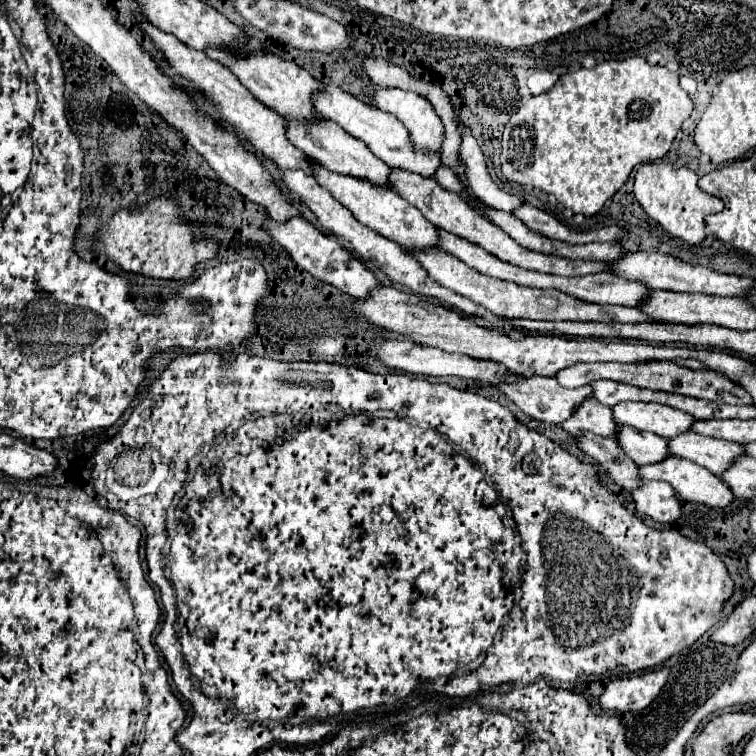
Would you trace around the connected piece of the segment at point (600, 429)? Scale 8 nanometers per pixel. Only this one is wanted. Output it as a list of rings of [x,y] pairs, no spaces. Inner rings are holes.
[[[594,398],[584,400],[584,404],[580,404],[580,408],[576,410],[576,416],[570,416],[568,420],[564,420],[562,428],[570,434],[578,434],[582,430],[590,430],[592,434],[608,436],[608,438],[614,438],[616,434],[612,410]]]

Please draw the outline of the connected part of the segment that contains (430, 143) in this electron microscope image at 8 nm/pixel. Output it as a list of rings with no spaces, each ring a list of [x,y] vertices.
[[[376,84],[366,86],[366,96],[370,98],[374,108],[394,114],[408,128],[408,132],[412,136],[412,144],[416,144],[416,148],[420,148],[422,152],[436,152],[436,156],[440,158],[440,148],[444,142],[444,124],[442,124],[440,116],[436,116],[436,110],[432,110],[432,106],[426,98],[422,98],[416,92],[388,88],[388,86],[376,86]]]

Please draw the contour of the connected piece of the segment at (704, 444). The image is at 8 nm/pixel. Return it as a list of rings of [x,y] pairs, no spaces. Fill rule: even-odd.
[[[684,432],[684,436],[674,436],[668,442],[668,452],[672,452],[678,458],[692,460],[712,474],[722,474],[734,458],[744,454],[744,448],[736,442],[706,438],[696,432]]]

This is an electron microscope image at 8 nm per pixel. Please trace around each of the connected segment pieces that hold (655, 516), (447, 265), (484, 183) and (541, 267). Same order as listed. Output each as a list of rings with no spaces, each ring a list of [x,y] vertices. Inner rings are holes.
[[[642,480],[632,498],[638,514],[650,516],[656,522],[676,522],[680,518],[680,502],[674,494],[674,488],[666,482]]]
[[[428,250],[428,252],[408,252],[418,264],[436,280],[440,286],[454,290],[456,294],[488,308],[497,316],[507,318],[523,318],[535,320],[535,314],[550,314],[556,321],[598,321],[604,323],[610,322],[650,322],[652,318],[638,312],[636,308],[628,306],[600,306],[600,304],[584,304],[584,300],[576,300],[574,296],[568,296],[560,290],[538,290],[538,288],[524,288],[506,280],[496,280],[490,276],[484,276],[482,272],[476,272],[474,268],[468,268],[462,260],[456,256],[442,252],[442,250]]]
[[[458,124],[458,128],[462,132],[462,144],[458,150],[458,158],[464,168],[464,178],[468,182],[468,188],[472,190],[472,194],[478,200],[482,200],[486,206],[492,206],[492,208],[498,208],[504,212],[514,212],[516,208],[520,208],[520,204],[524,204],[524,198],[500,190],[496,186],[496,182],[490,178],[490,174],[486,170],[484,154],[480,150],[480,146],[476,144],[474,136],[470,134],[470,128],[464,124]]]
[[[392,168],[392,176],[388,176],[388,186],[390,190],[394,190],[398,196],[402,196],[404,200],[408,200],[412,206],[416,206],[426,220],[430,220],[432,224],[436,224],[438,228],[444,228],[450,234],[456,234],[460,238],[466,238],[478,246],[482,246],[484,250],[492,252],[494,256],[498,256],[504,262],[516,264],[520,268],[528,268],[528,270],[536,270],[536,272],[548,272],[548,274],[558,274],[558,276],[584,276],[584,274],[594,274],[594,272],[606,272],[608,270],[608,262],[588,262],[588,260],[570,260],[570,258],[560,258],[560,256],[550,256],[550,254],[540,254],[540,252],[532,252],[522,248],[520,244],[516,244],[504,230],[500,230],[498,226],[494,226],[490,220],[486,220],[482,214],[478,214],[478,210],[474,210],[472,206],[468,206],[458,194],[440,188],[432,178],[424,178],[424,176],[416,176],[412,172],[404,172],[402,168]]]

